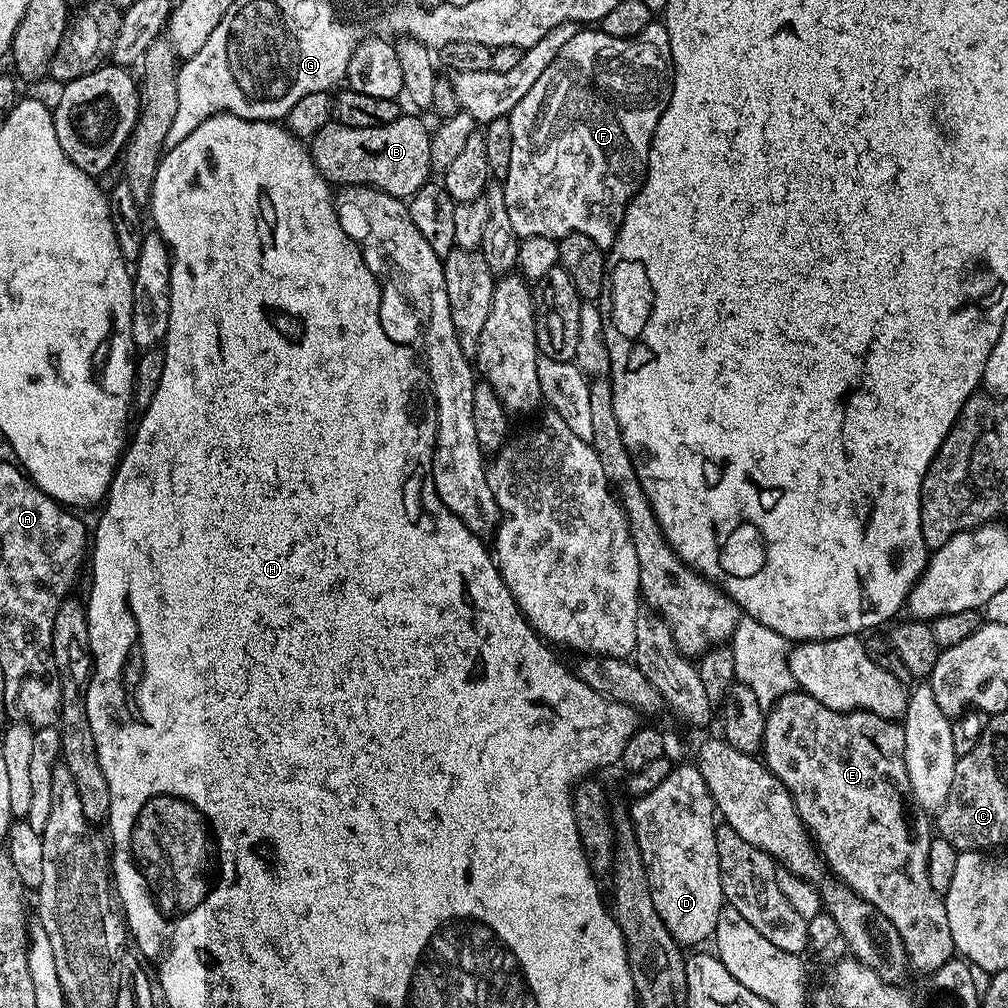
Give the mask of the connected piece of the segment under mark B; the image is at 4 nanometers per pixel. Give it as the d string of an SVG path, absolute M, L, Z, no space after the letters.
M401 114L394 122L386 126L346 126L329 122L318 130L310 141L312 161L324 179L336 186L349 184L367 184L369 188L377 188L391 196L410 198L422 185L429 183L434 169L430 162L430 142L432 132L416 116Z

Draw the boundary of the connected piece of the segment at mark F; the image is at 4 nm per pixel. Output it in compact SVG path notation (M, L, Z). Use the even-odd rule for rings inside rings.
M653 22L629 40L622 38L610 38L610 34L599 30L577 30L574 38L558 50L554 62L542 70L542 78L530 86L530 94L514 106L514 110L508 116L510 122L510 134L514 134L514 150L510 150L510 170L502 182L504 185L504 197L506 198L506 214L510 214L510 222L514 225L516 235L525 236L551 236L559 238L569 236L577 232L586 234L586 238L594 238L598 246L605 250L611 249L612 243L616 241L618 230L622 226L624 211L628 203L636 196L636 191L644 183L644 176L648 173L648 155L654 138L654 130L658 126L658 118L666 110L666 106L672 97L672 51L670 50L670 38L668 31L664 29L663 23Z

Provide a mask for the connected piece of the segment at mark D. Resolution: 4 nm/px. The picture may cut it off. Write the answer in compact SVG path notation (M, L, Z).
M677 763L654 790L631 805L636 841L652 887L652 901L670 934L682 946L711 941L726 901L718 866L718 813L695 763Z

